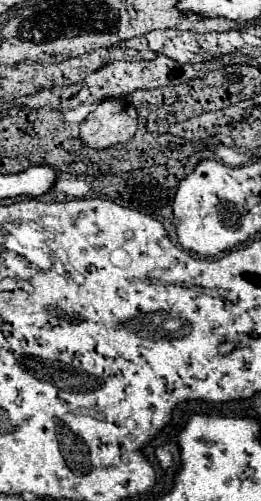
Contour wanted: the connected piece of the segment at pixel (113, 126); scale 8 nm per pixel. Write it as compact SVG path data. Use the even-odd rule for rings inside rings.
M104 99L84 119L80 137L92 149L108 149L116 143L130 141L136 133L138 115L126 99Z

